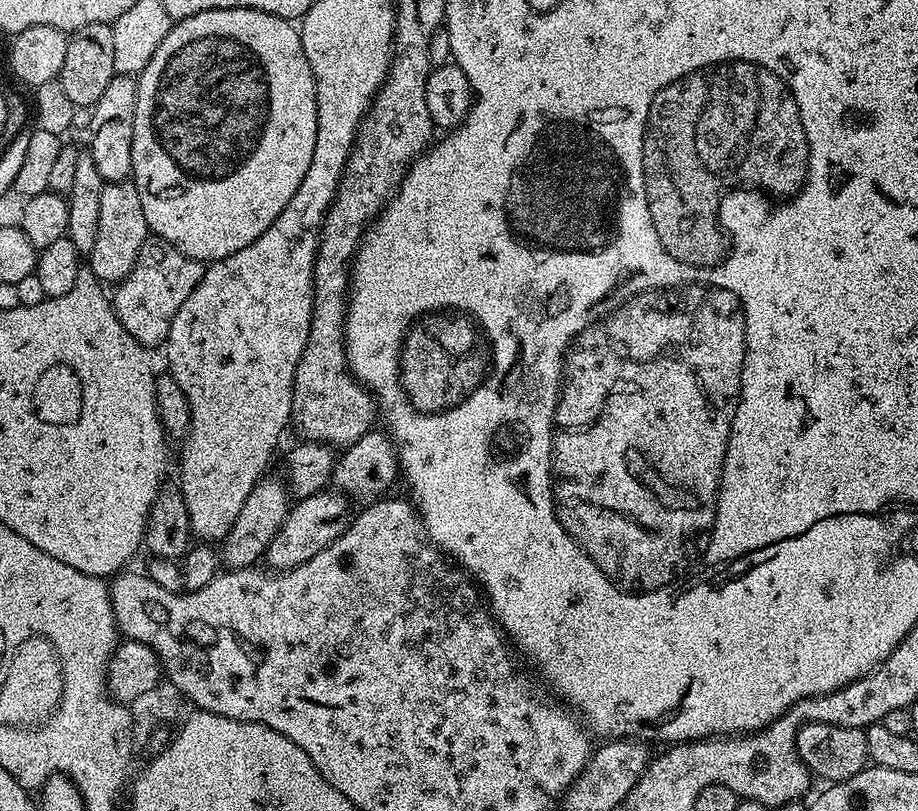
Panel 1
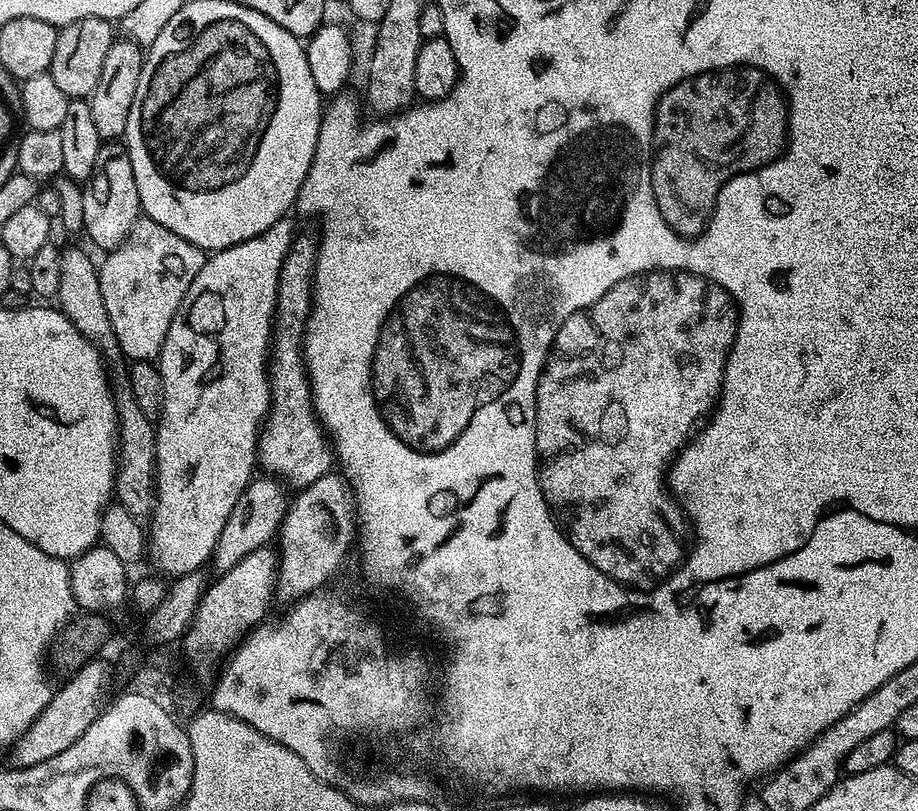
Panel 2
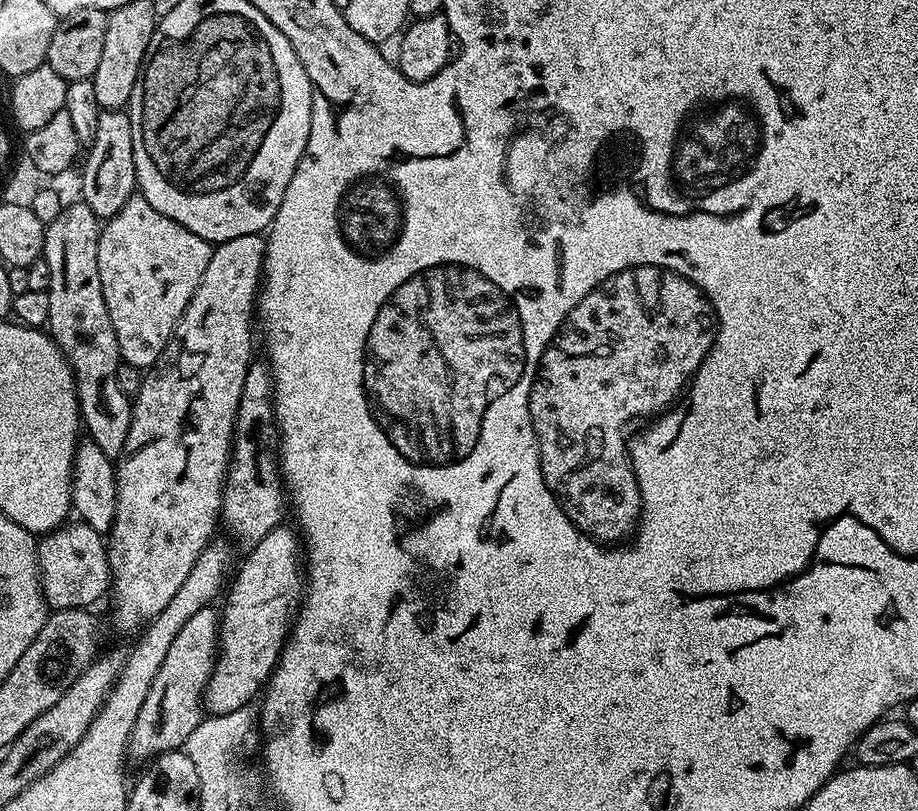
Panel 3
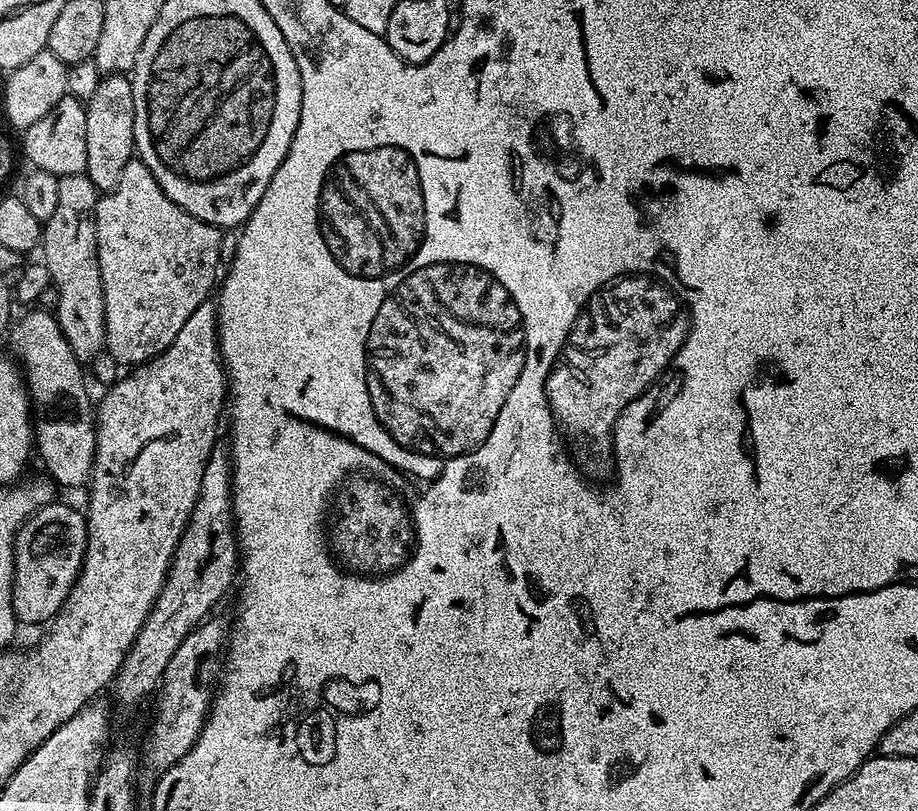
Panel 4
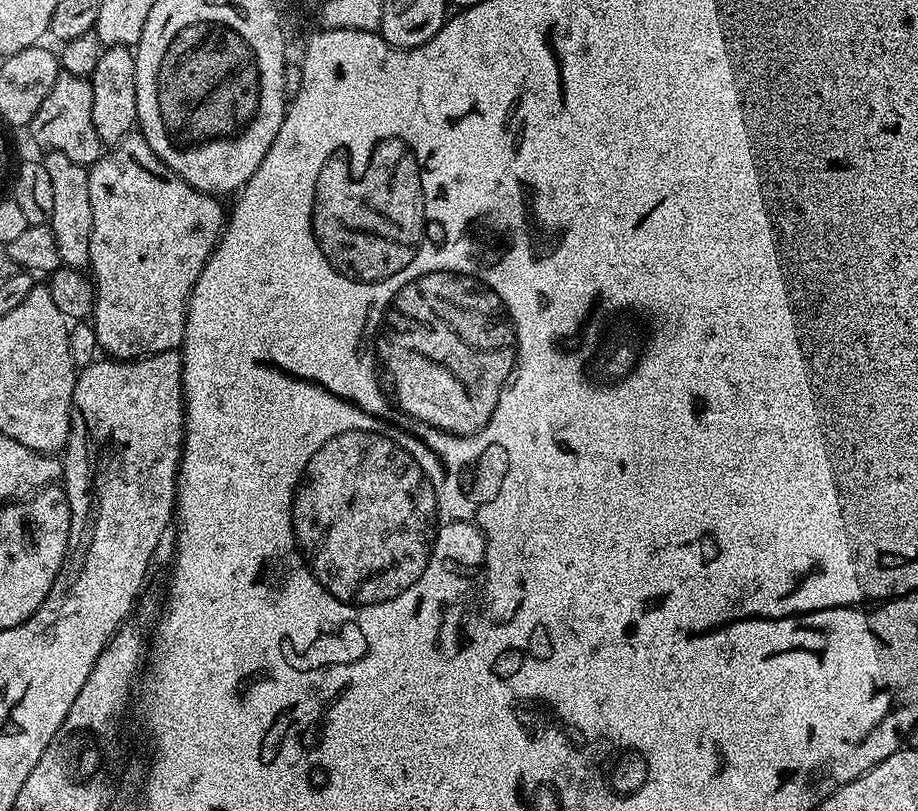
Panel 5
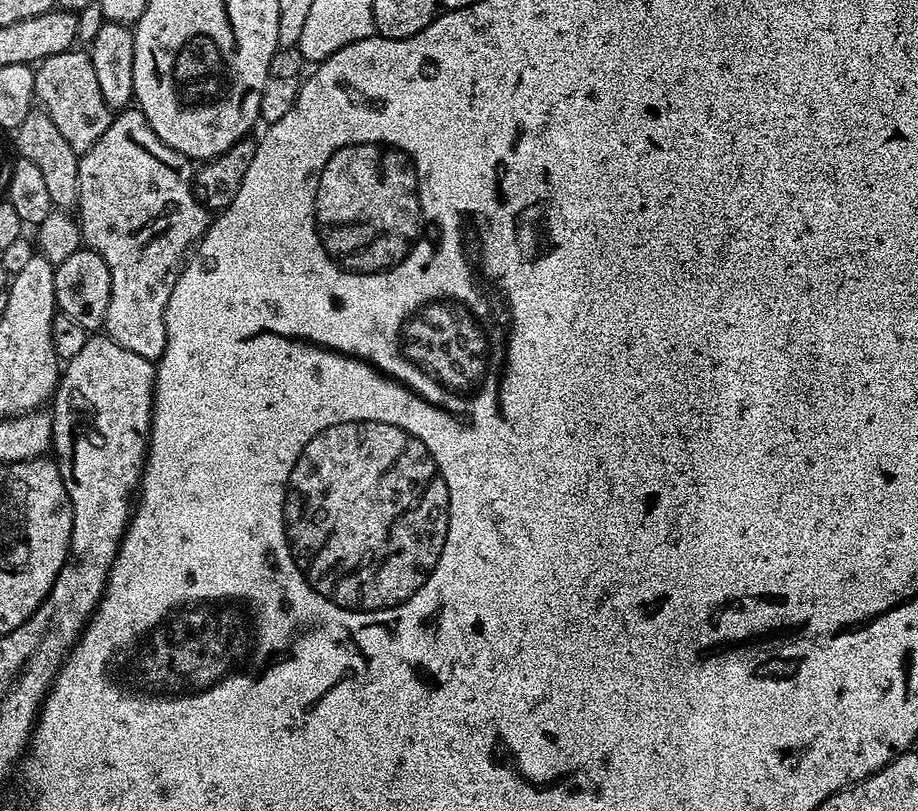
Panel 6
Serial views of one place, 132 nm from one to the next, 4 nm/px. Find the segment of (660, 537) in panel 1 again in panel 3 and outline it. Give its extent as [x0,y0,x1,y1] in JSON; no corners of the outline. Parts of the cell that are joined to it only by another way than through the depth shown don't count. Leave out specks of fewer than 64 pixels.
[528,264,716,542]

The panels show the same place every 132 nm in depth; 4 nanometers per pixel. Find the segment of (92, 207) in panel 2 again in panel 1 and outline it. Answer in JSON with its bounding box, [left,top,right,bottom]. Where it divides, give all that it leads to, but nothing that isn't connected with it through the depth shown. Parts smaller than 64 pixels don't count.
[86,182,150,286]

